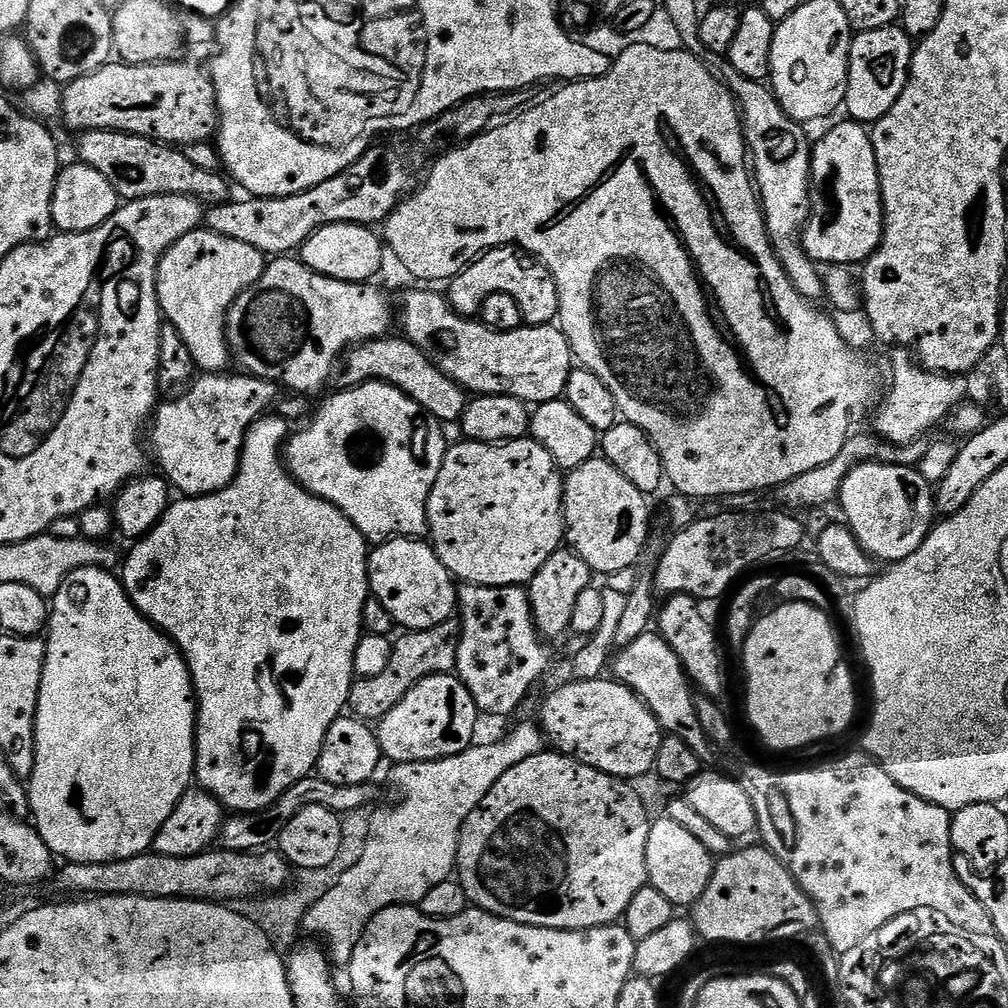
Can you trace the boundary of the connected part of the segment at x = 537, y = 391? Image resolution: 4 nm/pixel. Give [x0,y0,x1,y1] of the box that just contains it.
[398,286,574,406]

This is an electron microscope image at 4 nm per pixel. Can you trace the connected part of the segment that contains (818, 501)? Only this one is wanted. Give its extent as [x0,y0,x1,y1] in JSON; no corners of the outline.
[778,434,928,510]

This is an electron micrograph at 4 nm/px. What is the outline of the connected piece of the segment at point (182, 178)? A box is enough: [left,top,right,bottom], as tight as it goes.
[76,130,229,206]

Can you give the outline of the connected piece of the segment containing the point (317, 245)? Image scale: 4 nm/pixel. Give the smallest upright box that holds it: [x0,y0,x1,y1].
[298,224,386,284]

